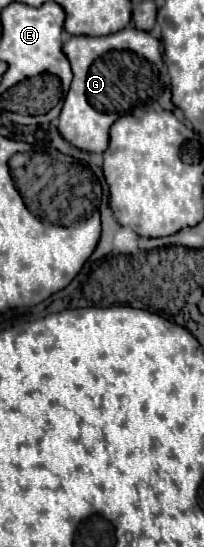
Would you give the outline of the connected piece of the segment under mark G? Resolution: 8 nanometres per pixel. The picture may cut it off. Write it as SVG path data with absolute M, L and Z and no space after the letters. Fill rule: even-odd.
M133 25L105 37L67 35L63 51L71 61L73 83L59 115L59 131L83 151L103 153L109 147L109 127L123 113L143 115L169 87L161 41Z

